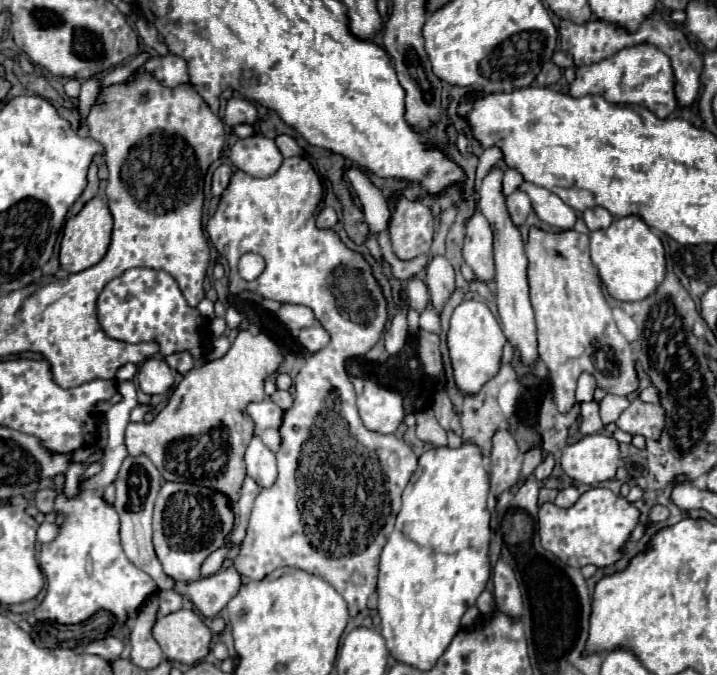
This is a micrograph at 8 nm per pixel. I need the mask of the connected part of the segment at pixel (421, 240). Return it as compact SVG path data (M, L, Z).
M398 196L388 232L392 238L394 254L400 260L412 260L430 250L434 220L426 206Z

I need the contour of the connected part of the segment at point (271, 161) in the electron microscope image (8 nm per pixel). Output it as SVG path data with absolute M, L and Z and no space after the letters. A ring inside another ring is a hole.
M254 134L250 138L238 140L232 146L230 160L238 170L242 170L250 176L268 178L280 168L284 158L272 138Z

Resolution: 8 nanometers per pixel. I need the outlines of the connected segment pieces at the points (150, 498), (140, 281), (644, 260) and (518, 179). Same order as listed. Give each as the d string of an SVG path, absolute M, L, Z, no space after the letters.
M144 454L128 456L122 462L122 468L120 468L114 484L116 484L114 508L120 514L120 524L122 524L120 536L122 536L122 548L124 548L126 556L138 568L142 568L146 574L150 574L160 590L172 590L176 582L164 574L164 570L156 558L154 546L152 546L152 510L154 510L156 494L160 490L160 472L156 470L156 466L152 464L152 460L148 456L144 456Z
M132 268L108 282L98 298L98 320L104 332L114 340L132 344L156 340L162 356L188 350L196 358L196 364L200 364L202 354L206 352L206 326L202 324L198 310L184 302L176 280L162 270Z
M640 216L616 218L606 230L590 234L592 264L598 268L600 280L606 284L610 296L622 302L636 302L656 290L666 274L666 254L662 240L648 228Z
M506 168L506 172L504 172L504 194L506 194L506 196L512 194L522 182L524 182L524 176L522 176L518 170Z

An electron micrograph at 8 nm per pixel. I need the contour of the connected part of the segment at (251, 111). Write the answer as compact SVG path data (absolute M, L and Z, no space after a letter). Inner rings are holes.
M230 98L226 104L226 112L224 112L224 120L228 126L236 126L236 124L254 124L258 118L258 112L254 108L252 102L244 100L244 98Z

